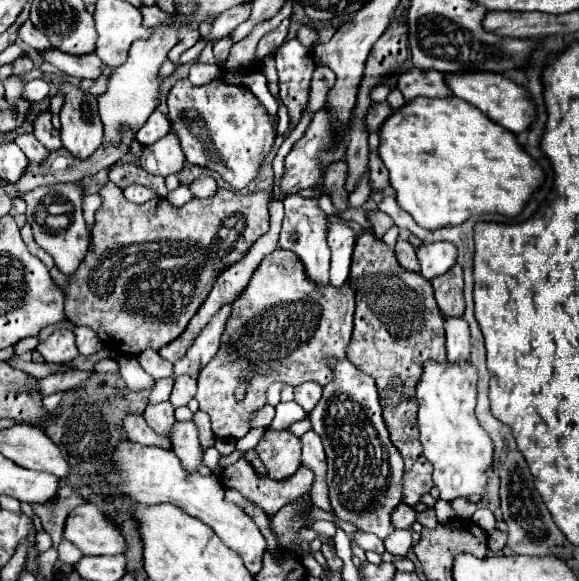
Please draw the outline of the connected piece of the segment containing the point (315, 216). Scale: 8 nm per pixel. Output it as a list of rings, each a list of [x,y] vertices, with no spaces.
[[[289,195],[285,197],[285,219],[283,219],[283,229],[279,237],[279,247],[293,251],[301,263],[305,265],[305,275],[311,283],[315,285],[329,285],[329,247],[325,241],[325,231],[327,231],[327,219],[325,213],[319,209],[319,205],[313,199],[305,199],[301,195]]]

